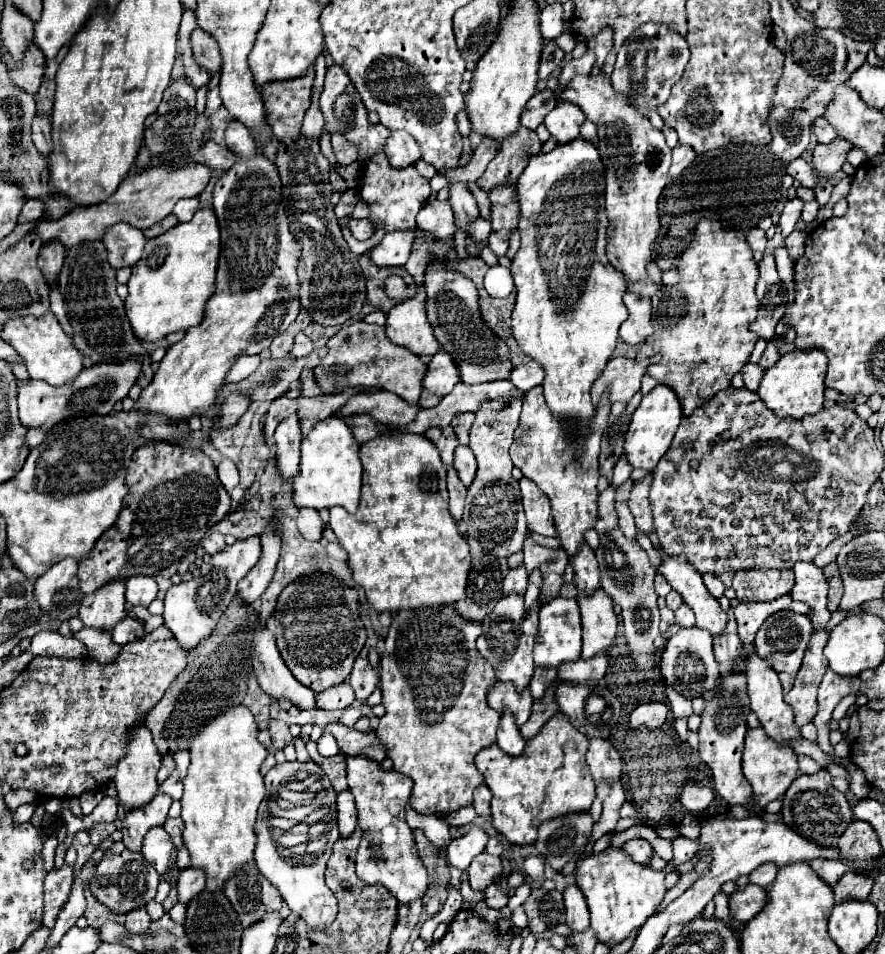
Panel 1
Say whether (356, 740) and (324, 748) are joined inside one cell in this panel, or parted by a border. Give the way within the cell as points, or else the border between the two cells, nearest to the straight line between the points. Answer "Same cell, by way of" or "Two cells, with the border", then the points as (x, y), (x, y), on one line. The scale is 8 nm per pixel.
Two cells, with the border (325, 729), (329, 730), (335, 736), (340, 752)

